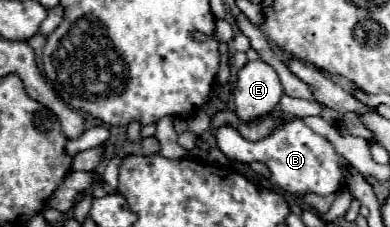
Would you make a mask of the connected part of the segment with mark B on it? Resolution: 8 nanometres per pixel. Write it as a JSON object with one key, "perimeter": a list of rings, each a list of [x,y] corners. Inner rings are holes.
{"perimeter":[[[292,119],[284,127],[276,129],[270,137],[260,139],[256,143],[246,141],[232,127],[218,127],[216,145],[230,161],[264,163],[270,169],[270,183],[276,185],[280,191],[286,191],[296,197],[304,197],[308,193],[330,195],[330,193],[342,191],[346,185],[346,171],[350,167],[348,159],[344,159],[340,153],[336,153],[336,149],[332,147],[332,143],[326,137],[320,137],[310,127],[306,127],[302,123],[302,119]]]}

